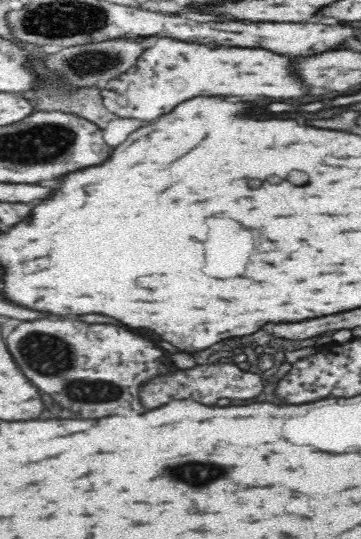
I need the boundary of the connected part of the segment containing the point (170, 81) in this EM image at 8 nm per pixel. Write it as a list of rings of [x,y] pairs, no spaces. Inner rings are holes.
[[[159,39],[159,43],[147,49],[137,65],[119,77],[111,79],[109,85],[101,89],[103,105],[119,117],[137,117],[143,121],[157,119],[173,111],[185,99],[197,95],[225,95],[225,97],[299,97],[303,87],[289,75],[289,59],[263,49],[243,49],[243,47],[209,47],[199,43],[181,43],[173,39]]]

